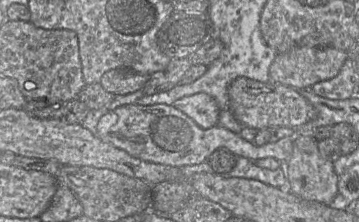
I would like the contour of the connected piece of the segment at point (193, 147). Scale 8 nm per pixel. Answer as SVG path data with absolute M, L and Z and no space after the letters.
M126 104L104 114L97 123L98 138L126 151L133 157L175 167L205 162L217 148L225 147L237 156L256 161L272 157L284 164L293 152L293 137L257 146L220 125L209 129L198 126L189 116L167 104Z

